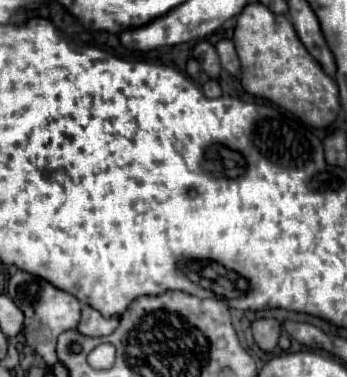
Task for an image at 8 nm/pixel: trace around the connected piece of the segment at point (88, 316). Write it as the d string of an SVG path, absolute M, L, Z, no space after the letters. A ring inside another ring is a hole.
M83 306L81 312L81 322L79 322L79 332L83 336L109 336L115 328L117 328L119 318L103 318L97 310L93 310L91 306Z

